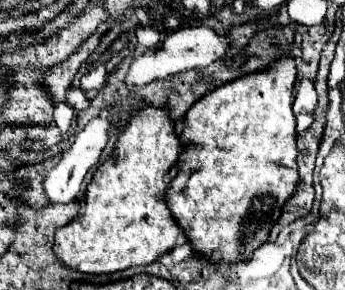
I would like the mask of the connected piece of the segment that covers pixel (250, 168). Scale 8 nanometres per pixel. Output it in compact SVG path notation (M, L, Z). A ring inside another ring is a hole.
M283 56L271 68L227 82L189 108L181 132L181 146L185 150L177 162L177 178L165 192L165 200L169 212L181 226L187 242L193 244L193 252L197 256L209 258L211 252L219 252L221 264L235 266L239 262L249 262L253 252L267 242L285 202L293 196L299 184L295 144L297 132L291 112L293 84L293 60Z

